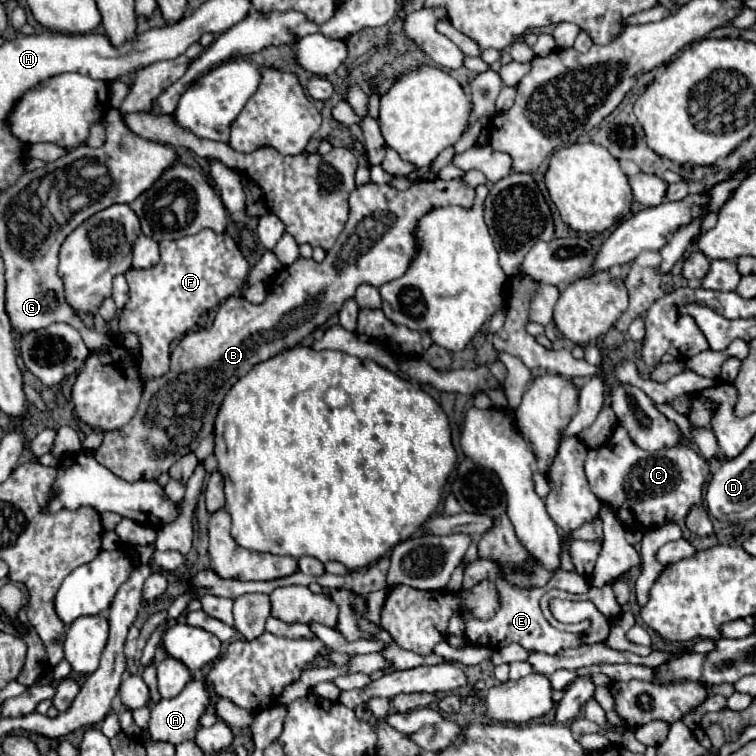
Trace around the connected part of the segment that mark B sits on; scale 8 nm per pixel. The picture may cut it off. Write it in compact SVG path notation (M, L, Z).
M460 179L452 181L420 181L412 183L408 189L400 191L392 185L376 185L368 183L362 187L356 187L350 195L350 217L340 233L334 247L326 253L326 259L322 263L316 263L314 259L296 259L292 265L284 267L276 275L274 289L268 293L266 301L262 305L252 305L244 297L230 297L226 299L214 319L214 325L210 329L200 329L186 333L184 339L172 349L170 355L170 371L156 379L144 381L142 399L138 405L136 415L122 427L108 431L102 445L94 451L94 457L100 465L104 465L108 471L112 471L116 477L134 483L134 481L154 481L162 473L166 473L180 457L186 453L192 453L202 439L206 439L214 431L214 419L220 411L220 405L226 397L226 393L232 389L236 379L242 379L254 365L284 353L286 349L292 349L300 345L304 337L308 337L316 327L324 325L332 315L336 315L342 305L354 297L358 285L368 283L372 287L382 287L388 281L394 281L406 273L412 259L418 251L418 237L416 227L418 221L430 213L436 207L448 207L448 205L460 205L464 209L470 209L474 203L474 189L468 185L462 185Z

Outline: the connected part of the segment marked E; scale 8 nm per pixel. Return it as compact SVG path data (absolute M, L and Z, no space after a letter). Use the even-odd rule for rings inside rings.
M478 559L474 563L470 563L464 571L464 581L462 581L462 591L468 591L472 587L476 587L478 583L482 581L490 581L494 585L494 591L498 595L498 611L490 617L490 619L476 619L468 609L464 611L464 623L466 623L466 637L470 639L472 645L480 645L480 647L488 647L488 649L502 649L510 643L518 643L522 645L526 651L534 653L548 653L548 655L554 655L562 649L572 649L572 647L578 647L582 645L582 637L576 635L576 633L564 633L564 631L558 631L554 629L542 615L542 609L540 609L540 597L544 593L548 593L550 589L564 589L564 591L588 591L590 585L584 577L580 577L578 573L574 571L558 571L552 581L542 587L542 589L514 589L512 585L506 585L506 581L502 581L498 577L498 565L494 565L492 561L486 561L486 559Z

